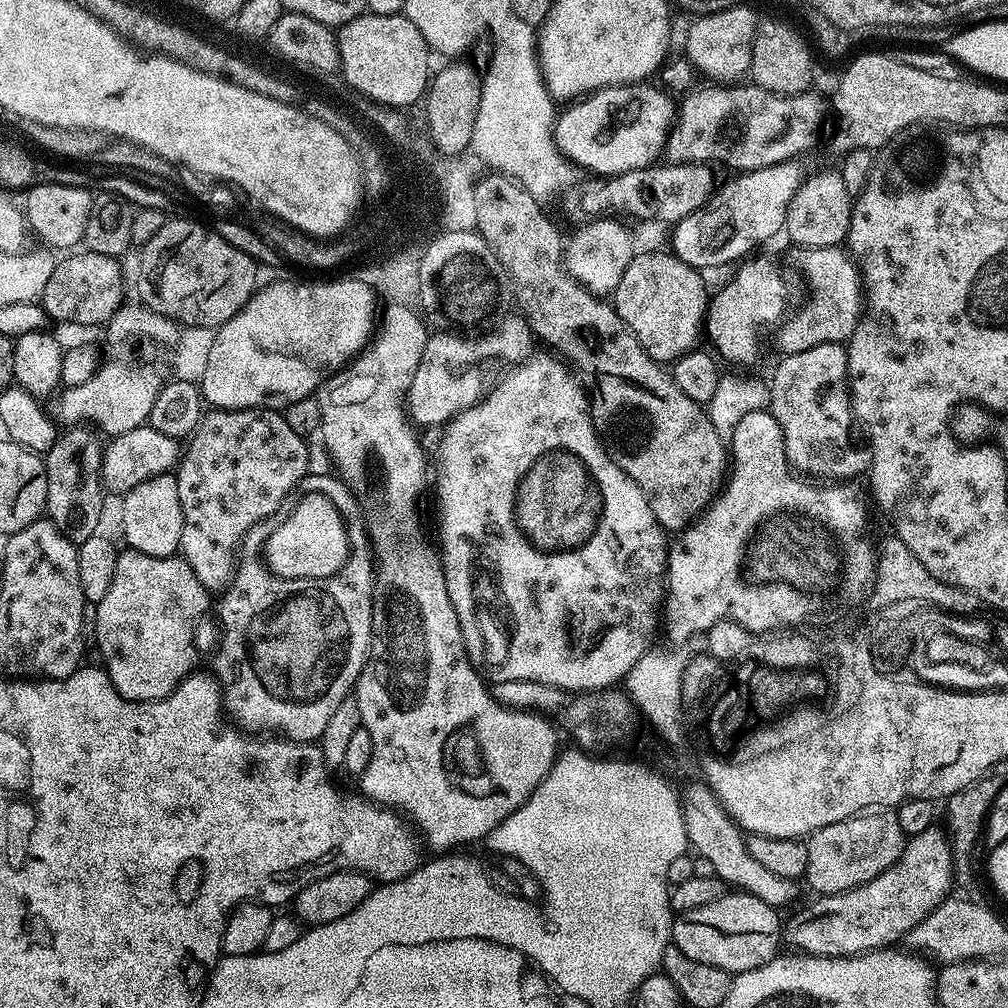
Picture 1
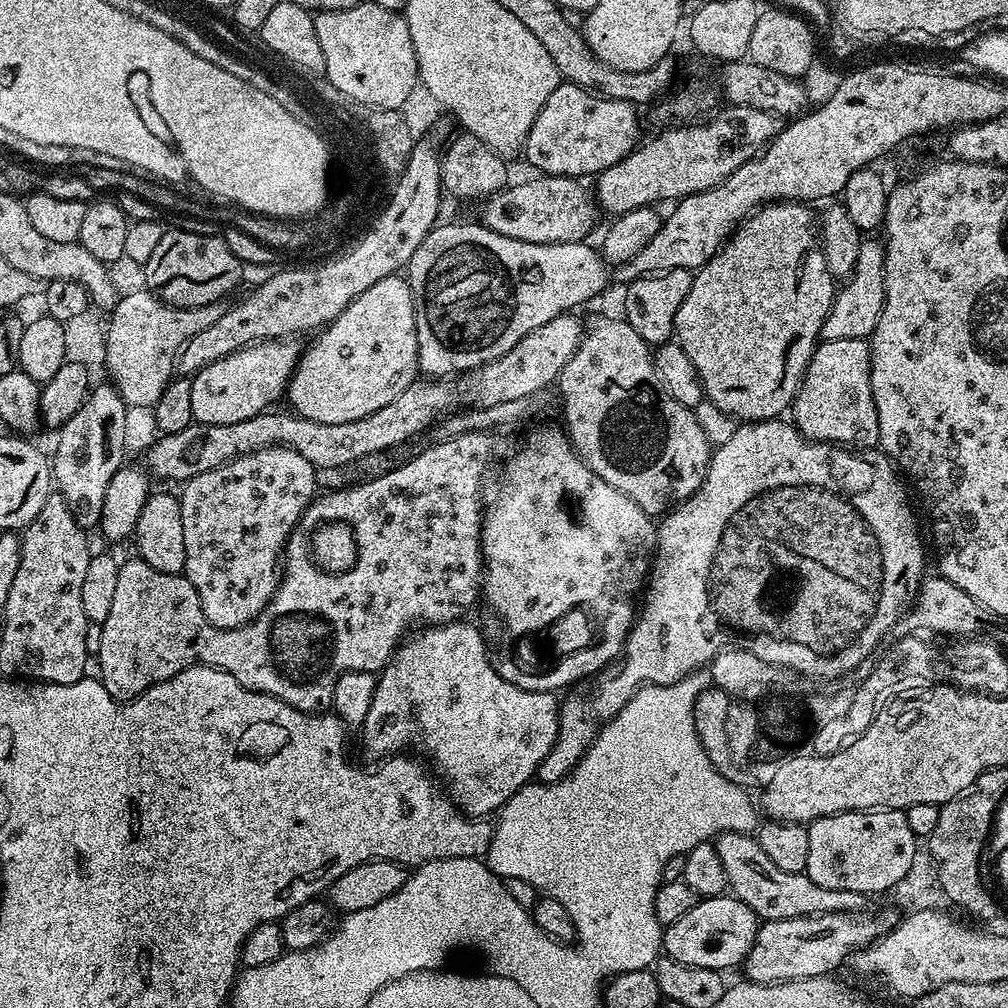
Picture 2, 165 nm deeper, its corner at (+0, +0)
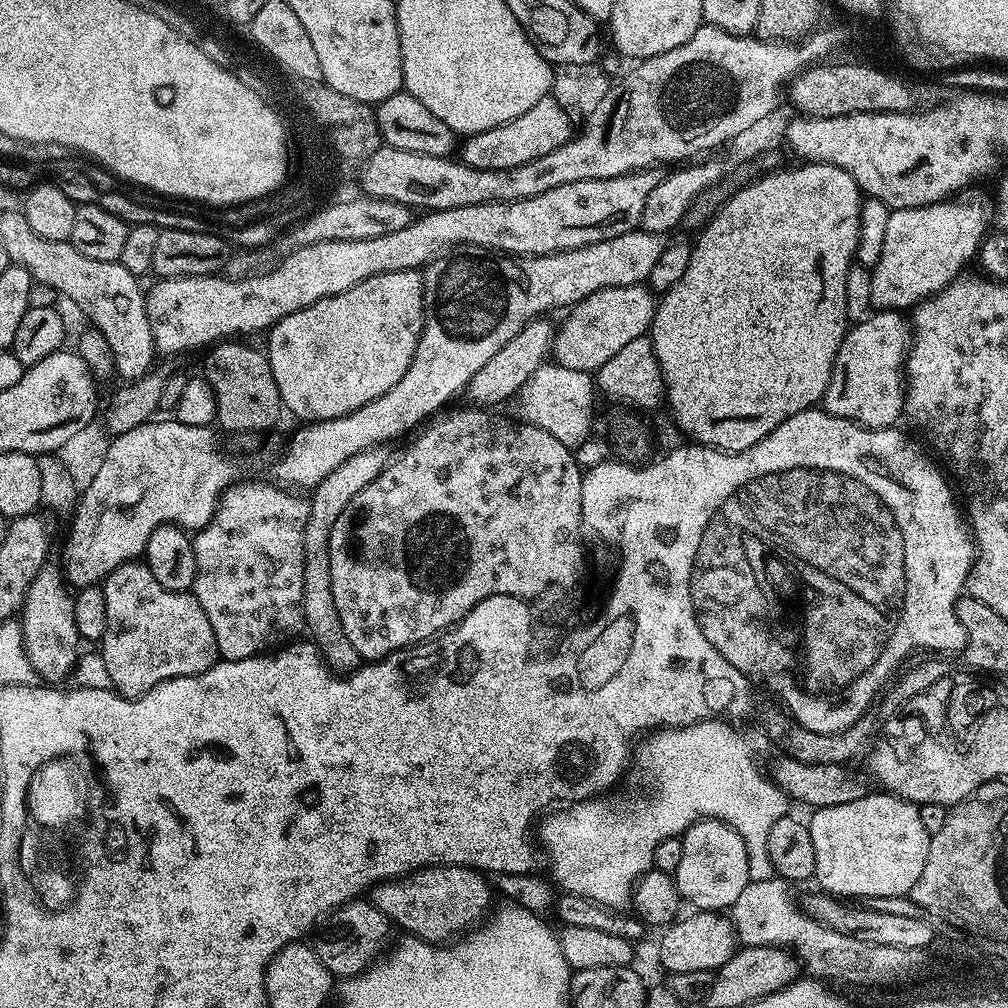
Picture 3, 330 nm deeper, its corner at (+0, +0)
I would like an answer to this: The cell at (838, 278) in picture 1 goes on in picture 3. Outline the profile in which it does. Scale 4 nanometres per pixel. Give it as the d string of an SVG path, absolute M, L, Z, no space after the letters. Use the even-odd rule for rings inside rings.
M956 202L927 204L917 208L898 208L889 211L886 236L882 239L882 252L875 265L870 268L872 281L870 294L872 307L876 310L906 310L945 287L961 275L970 260L975 261L985 239L986 230L976 208L963 208Z

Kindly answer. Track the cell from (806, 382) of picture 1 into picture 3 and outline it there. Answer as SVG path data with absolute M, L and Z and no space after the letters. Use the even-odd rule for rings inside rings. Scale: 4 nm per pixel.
M876 310L865 320L853 323L844 334L844 341L834 358L830 382L824 391L823 411L853 420L861 428L891 428L901 419L904 411L902 367L906 362L906 320L896 310Z

